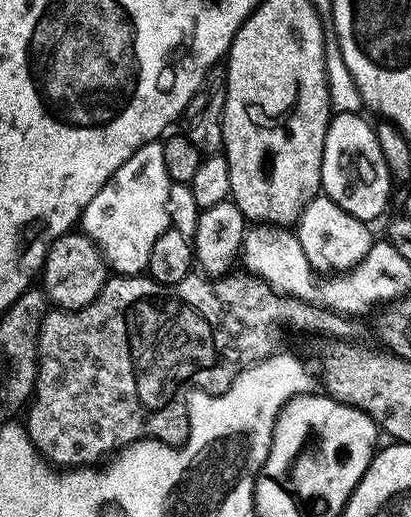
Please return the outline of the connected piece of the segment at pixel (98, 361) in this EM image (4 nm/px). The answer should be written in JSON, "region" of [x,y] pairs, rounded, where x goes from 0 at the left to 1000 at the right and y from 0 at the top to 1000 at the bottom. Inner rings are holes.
{"region":[[[484,528],[453,532],[440,544],[421,551],[392,551],[380,540],[355,530],[292,532],[263,538],[260,549],[236,567],[217,590],[207,590],[192,602],[146,602],[124,598],[107,607],[95,631],[95,714],[85,720],[85,754],[71,785],[63,789],[61,824],[66,841],[97,880],[127,899],[141,899],[153,907],[180,907],[231,899],[241,888],[268,882],[292,868],[309,865],[338,849],[389,849],[397,857],[440,861],[460,845],[460,807],[455,805],[455,774],[467,756],[506,756],[513,764],[538,764],[547,752],[567,745],[577,727],[618,702],[633,702],[672,677],[669,638],[701,625],[703,631],[732,640],[762,640],[783,652],[810,656],[839,656],[847,660],[873,660],[886,652],[883,632],[861,615],[830,609],[822,602],[803,602],[798,594],[781,594],[774,586],[745,586],[740,578],[710,578],[706,571],[681,571],[667,563],[642,540],[608,528],[572,532],[555,528],[535,538],[496,536]]]}

